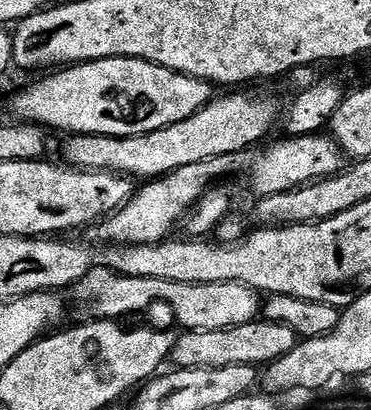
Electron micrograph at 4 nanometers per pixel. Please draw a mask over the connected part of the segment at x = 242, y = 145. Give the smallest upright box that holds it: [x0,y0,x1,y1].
[67,91,276,179]

